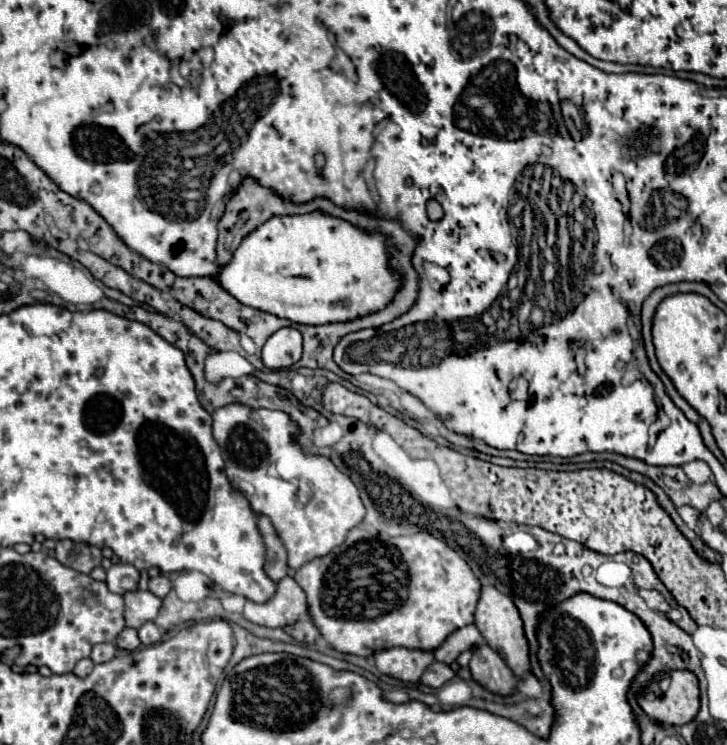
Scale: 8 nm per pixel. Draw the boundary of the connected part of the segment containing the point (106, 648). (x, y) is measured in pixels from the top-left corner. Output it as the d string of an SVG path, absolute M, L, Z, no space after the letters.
M96 644L92 648L92 662L94 664L102 664L102 662L108 662L116 656L116 646L114 644Z

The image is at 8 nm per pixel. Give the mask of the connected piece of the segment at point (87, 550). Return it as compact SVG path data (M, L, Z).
M60 540L56 542L56 560L68 568L74 568L76 572L88 574L92 568L100 566L102 552L96 546L90 544L76 544L72 540Z

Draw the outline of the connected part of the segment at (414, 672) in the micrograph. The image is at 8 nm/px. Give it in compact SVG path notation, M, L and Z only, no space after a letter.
M388 648L384 652L376 652L374 660L376 660L376 668L382 674L398 678L402 682L420 684L422 674L434 662L434 654L408 650L408 648Z

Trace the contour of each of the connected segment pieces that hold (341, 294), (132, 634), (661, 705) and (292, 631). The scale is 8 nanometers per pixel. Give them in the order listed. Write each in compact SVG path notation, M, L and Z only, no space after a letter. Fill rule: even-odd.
M324 214L274 216L264 222L256 232L242 240L232 262L220 268L218 280L238 302L296 324L324 324L324 292L334 292L334 304L338 304L340 320L354 320L382 310L400 288L400 276L386 264L382 234L364 234L352 224Z
M124 628L124 630L120 632L120 636L116 638L116 646L122 648L122 650L128 650L128 652L140 648L140 640L138 640L136 630L134 630L134 628Z
M672 670L666 674L672 680L666 692L658 692L654 700L644 700L640 696L636 696L636 700L640 708L658 724L680 726L690 722L700 708L698 680L692 672L684 670Z
M310 618L300 620L300 624L294 624L292 628L284 628L290 636L294 636L300 644L316 644L316 640L320 638L320 630L314 626L314 622Z

